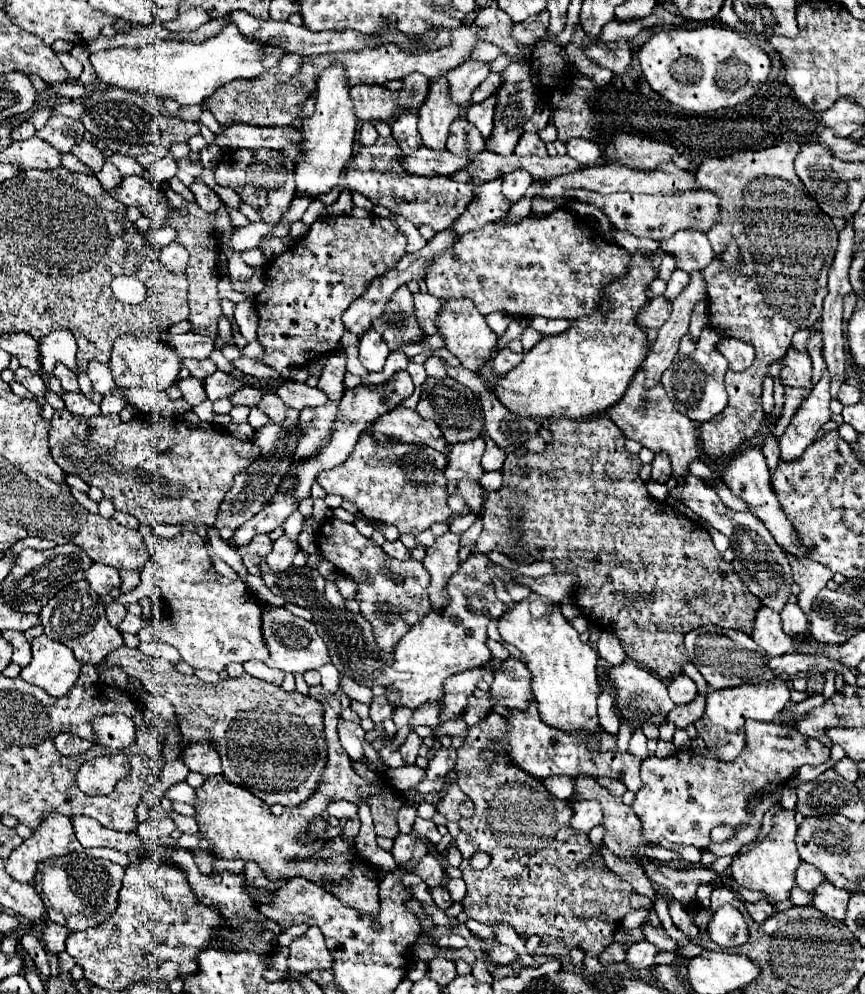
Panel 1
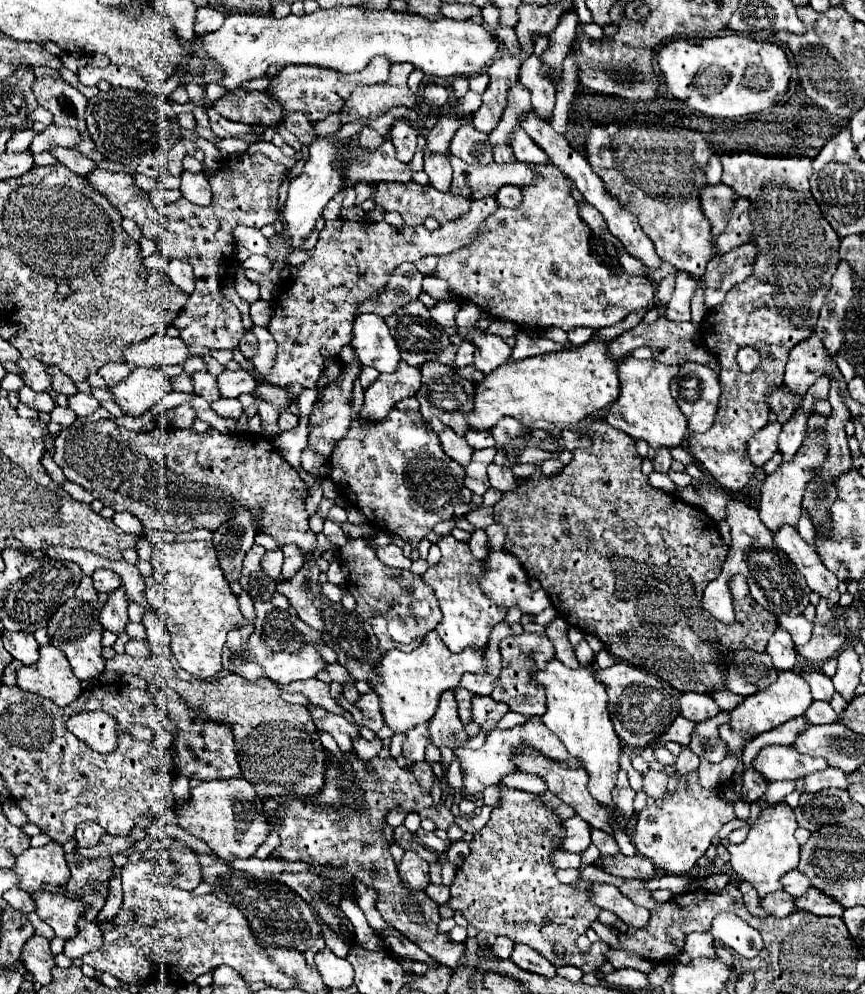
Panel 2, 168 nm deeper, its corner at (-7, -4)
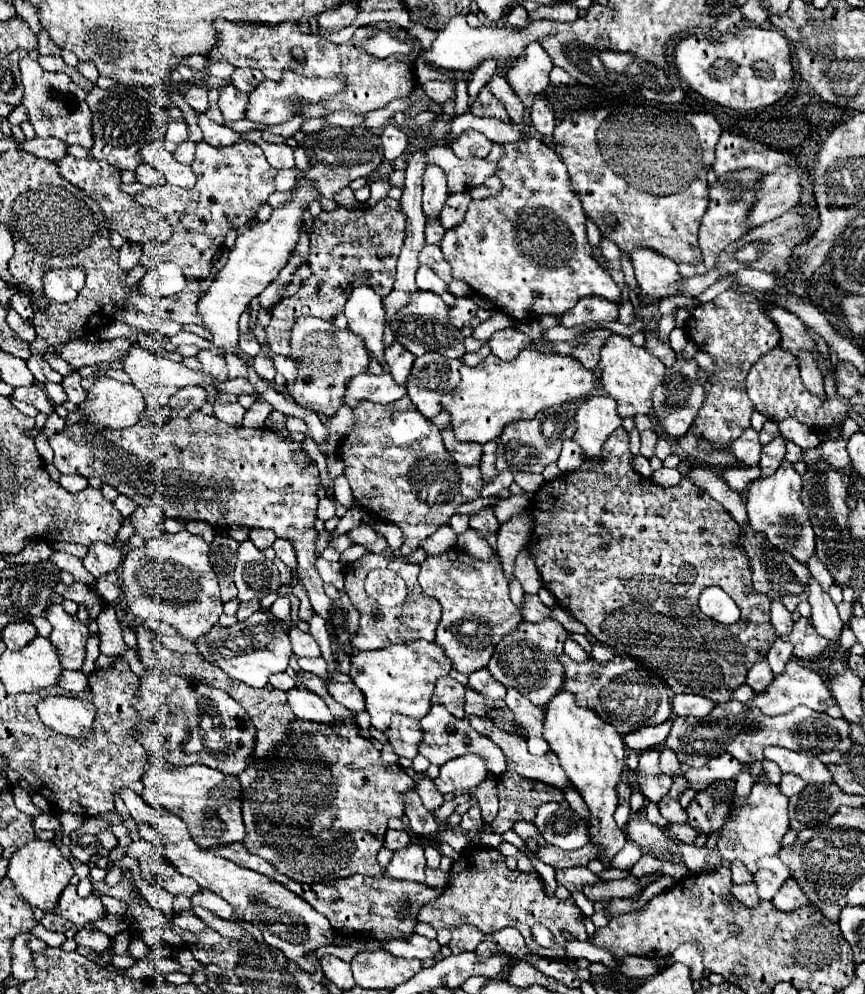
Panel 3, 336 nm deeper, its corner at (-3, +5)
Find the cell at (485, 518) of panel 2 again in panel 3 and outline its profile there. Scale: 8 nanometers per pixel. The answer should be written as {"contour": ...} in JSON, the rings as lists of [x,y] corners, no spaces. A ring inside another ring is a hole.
{"contour":[[[488,507],[488,509],[482,509],[478,515],[474,515],[474,517],[470,519],[470,527],[472,527],[480,537],[486,537],[488,533],[498,533],[500,523],[496,521],[492,509]]]}

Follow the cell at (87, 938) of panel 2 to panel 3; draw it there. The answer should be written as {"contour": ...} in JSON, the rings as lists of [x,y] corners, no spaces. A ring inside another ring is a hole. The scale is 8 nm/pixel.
{"contour":[[[80,929],[74,937],[74,941],[80,945],[80,947],[90,947],[98,953],[104,953],[110,949],[110,943],[112,939],[108,935],[104,935],[102,931],[86,931],[86,929]]]}

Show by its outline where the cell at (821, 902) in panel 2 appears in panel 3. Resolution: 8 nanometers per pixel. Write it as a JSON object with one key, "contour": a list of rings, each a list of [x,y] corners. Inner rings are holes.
{"contour":[[[786,879],[780,891],[772,897],[772,903],[780,911],[794,911],[794,907],[806,905],[806,895],[802,895],[802,889],[794,883],[794,879]]]}

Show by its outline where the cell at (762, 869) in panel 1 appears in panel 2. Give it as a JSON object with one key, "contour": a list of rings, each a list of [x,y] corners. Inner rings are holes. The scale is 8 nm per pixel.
{"contour":[[[780,802],[774,808],[768,808],[766,812],[762,812],[758,824],[750,828],[744,842],[728,844],[728,852],[732,856],[732,870],[736,872],[738,878],[750,882],[756,888],[760,898],[782,890],[780,878],[798,866],[800,844],[794,838],[796,828],[798,828],[798,822],[796,822],[794,810],[786,802]]]}

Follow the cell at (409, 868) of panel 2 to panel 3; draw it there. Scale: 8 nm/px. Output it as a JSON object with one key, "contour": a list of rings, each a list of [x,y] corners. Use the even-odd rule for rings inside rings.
{"contour":[[[412,843],[404,849],[394,851],[392,861],[386,867],[386,873],[394,879],[410,879],[424,883],[424,869],[426,869],[424,851],[420,845]]]}

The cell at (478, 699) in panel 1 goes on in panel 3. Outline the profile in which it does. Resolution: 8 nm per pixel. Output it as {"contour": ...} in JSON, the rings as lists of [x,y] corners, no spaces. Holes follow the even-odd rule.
{"contour":[[[442,677],[438,679],[438,687],[434,689],[432,695],[432,705],[444,705],[454,717],[464,717],[464,685],[454,681],[452,677]]]}

